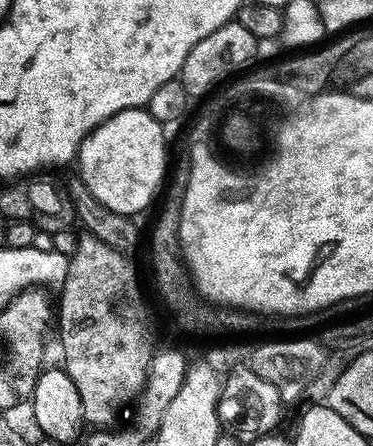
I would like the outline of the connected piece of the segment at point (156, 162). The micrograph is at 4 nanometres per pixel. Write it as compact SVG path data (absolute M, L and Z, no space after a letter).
M145 107L129 108L118 112L112 118L108 118L96 130L92 130L84 138L84 142L78 147L76 157L77 175L96 194L108 210L116 210L116 214L124 214L131 218L137 217L137 212L142 212L154 200L154 195L159 195L164 181L168 176L168 164L166 168L166 132L167 129Z

